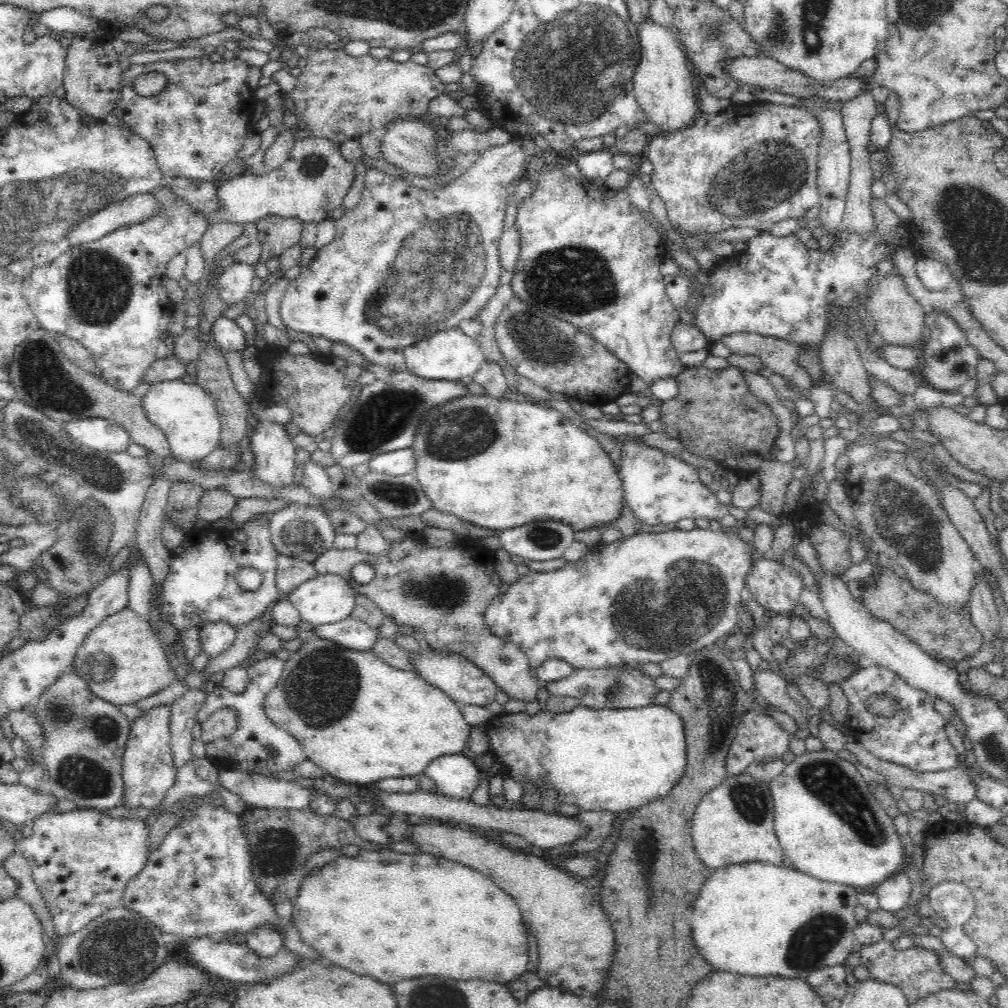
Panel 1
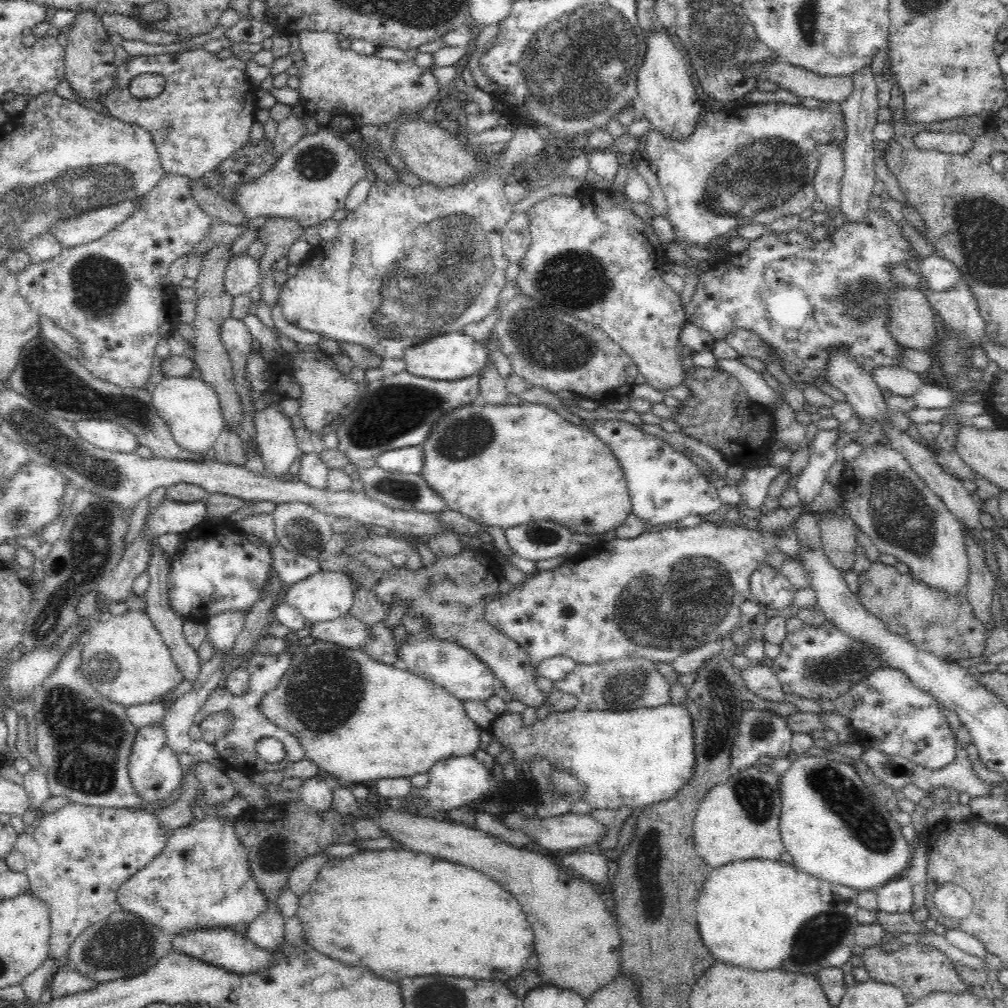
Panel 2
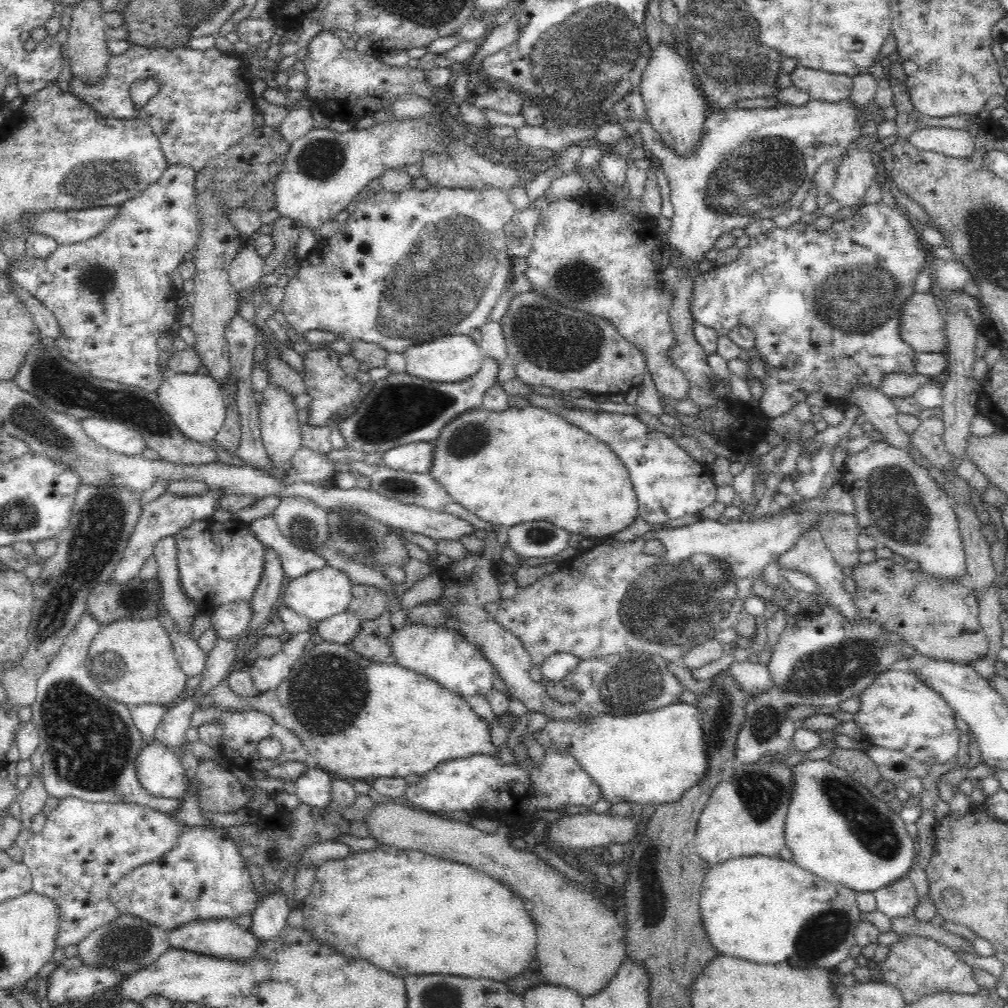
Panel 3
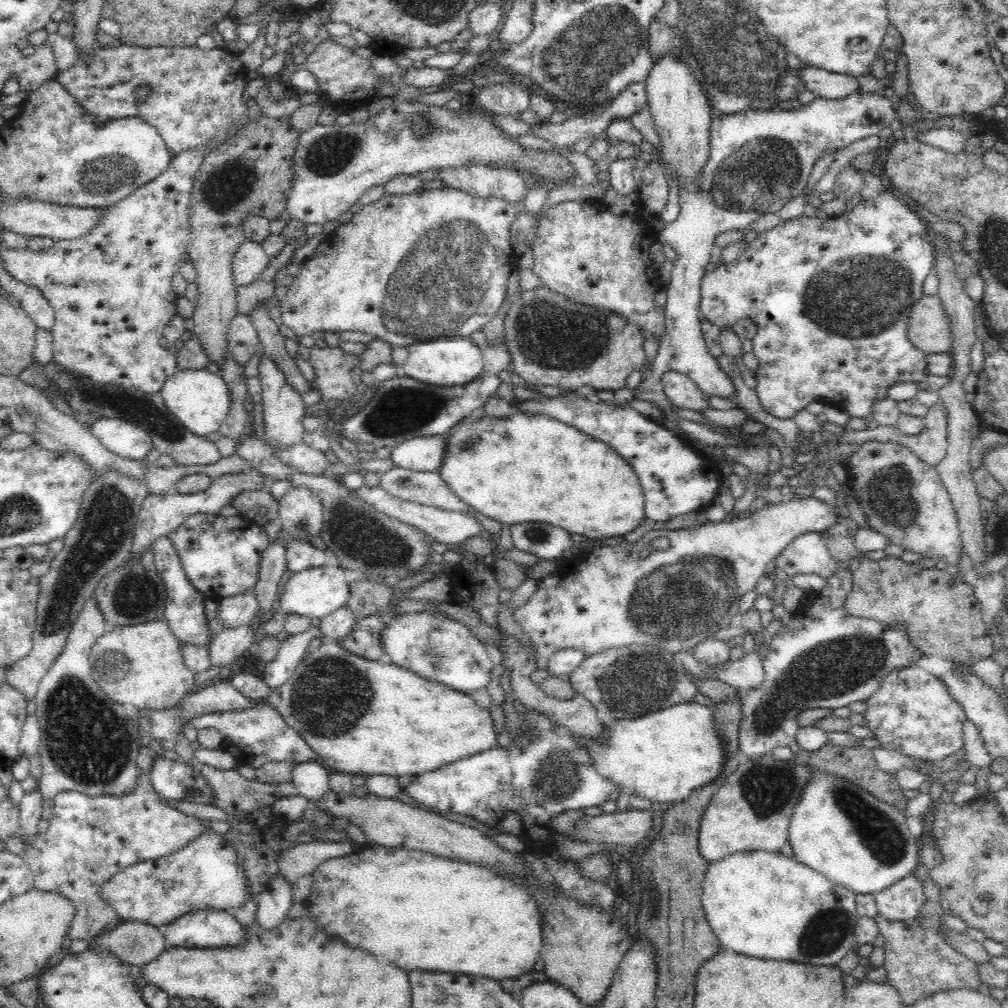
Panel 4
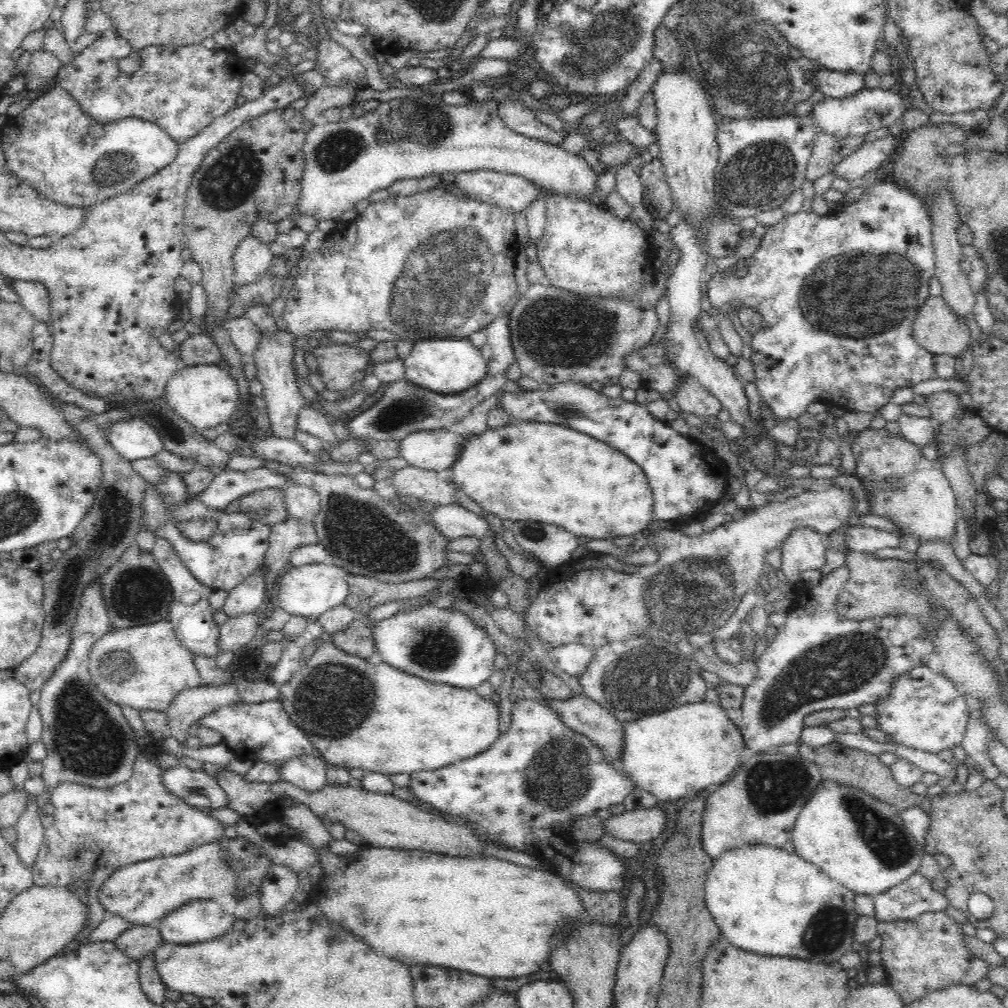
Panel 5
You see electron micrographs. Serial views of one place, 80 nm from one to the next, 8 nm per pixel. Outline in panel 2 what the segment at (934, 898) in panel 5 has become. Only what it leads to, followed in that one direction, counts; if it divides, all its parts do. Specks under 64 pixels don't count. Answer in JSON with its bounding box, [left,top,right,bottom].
[875,873,913,913]

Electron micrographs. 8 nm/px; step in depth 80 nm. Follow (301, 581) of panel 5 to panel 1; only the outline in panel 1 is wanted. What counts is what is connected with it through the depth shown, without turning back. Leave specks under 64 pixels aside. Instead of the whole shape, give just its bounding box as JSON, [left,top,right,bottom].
[287,574,356,629]

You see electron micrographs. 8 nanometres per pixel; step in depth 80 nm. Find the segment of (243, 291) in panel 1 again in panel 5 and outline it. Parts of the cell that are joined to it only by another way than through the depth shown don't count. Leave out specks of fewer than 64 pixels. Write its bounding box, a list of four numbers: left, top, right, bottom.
[233,235,275,286]

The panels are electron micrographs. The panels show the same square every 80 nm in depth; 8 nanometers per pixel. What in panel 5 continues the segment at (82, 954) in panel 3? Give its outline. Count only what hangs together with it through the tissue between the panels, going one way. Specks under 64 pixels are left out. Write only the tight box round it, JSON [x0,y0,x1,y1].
[112,925,162,962]

